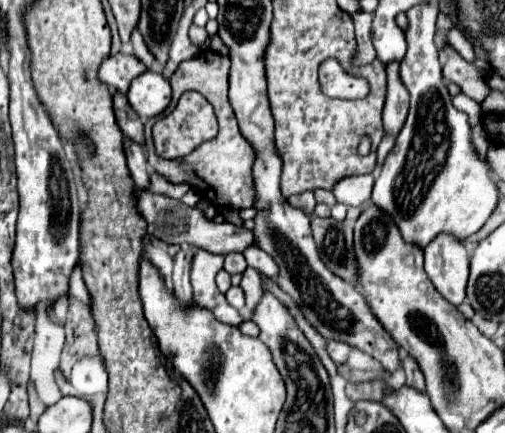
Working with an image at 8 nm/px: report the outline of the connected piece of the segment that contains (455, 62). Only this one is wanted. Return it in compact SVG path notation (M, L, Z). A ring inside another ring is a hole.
M442 46L442 52L446 54L446 64L444 64L444 76L452 82L456 82L464 94L468 94L470 98L474 98L476 102L482 102L488 94L488 84L484 78L480 78L480 74L476 72L476 68L466 62L458 52L454 52L452 46Z

